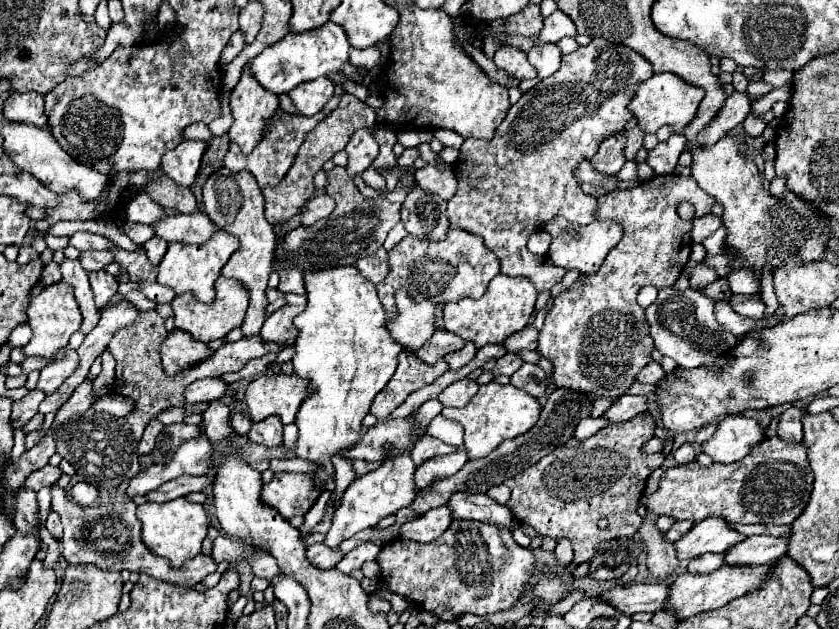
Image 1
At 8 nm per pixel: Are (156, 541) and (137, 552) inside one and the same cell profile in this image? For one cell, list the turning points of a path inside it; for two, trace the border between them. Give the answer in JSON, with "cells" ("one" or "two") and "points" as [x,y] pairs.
{"cells":"two","points":[[137,507],[136,516],[141,522],[141,537],[144,546],[149,548],[152,554],[168,560],[173,569],[182,568],[188,560],[191,560]]}

